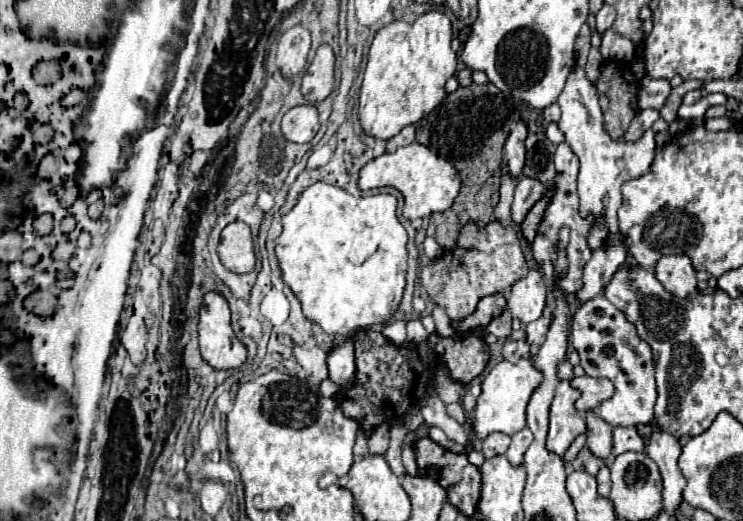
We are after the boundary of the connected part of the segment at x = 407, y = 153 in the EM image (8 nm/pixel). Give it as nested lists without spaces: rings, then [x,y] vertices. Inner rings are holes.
[[[411,143],[407,147],[397,149],[395,153],[383,153],[381,157],[369,161],[361,169],[359,177],[359,187],[365,189],[375,189],[375,187],[395,187],[403,193],[405,197],[405,207],[403,207],[403,217],[407,219],[417,219],[417,217],[429,217],[435,211],[445,211],[453,205],[455,197],[459,195],[461,179],[457,169],[437,157],[429,147],[421,143]]]

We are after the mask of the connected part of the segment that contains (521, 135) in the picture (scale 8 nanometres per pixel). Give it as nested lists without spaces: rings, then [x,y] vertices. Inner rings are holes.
[[[523,121],[515,125],[515,129],[509,133],[505,147],[503,147],[503,157],[511,169],[511,175],[519,175],[523,165],[525,165],[525,139],[527,139],[527,127]]]

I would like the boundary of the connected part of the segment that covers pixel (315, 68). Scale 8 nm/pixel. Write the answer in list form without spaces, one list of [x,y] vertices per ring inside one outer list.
[[[321,45],[315,53],[313,63],[307,67],[301,79],[301,93],[305,101],[319,103],[333,91],[333,85],[335,85],[333,69],[335,69],[335,55],[331,47]]]

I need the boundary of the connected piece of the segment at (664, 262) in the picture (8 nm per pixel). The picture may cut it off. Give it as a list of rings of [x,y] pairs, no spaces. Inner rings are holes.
[[[687,255],[661,257],[655,269],[655,277],[675,297],[689,297],[697,291],[695,269],[691,267],[691,259]]]

